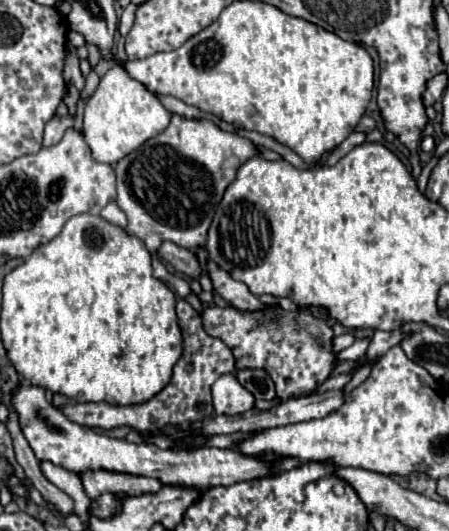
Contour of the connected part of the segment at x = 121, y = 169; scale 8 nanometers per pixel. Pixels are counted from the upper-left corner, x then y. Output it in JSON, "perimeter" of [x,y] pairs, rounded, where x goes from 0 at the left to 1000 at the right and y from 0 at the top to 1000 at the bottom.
{"perimeter":[[[385,213],[363,250],[336,258],[301,288],[287,288],[261,307],[261,386],[287,416],[278,439],[323,458],[339,480],[343,522],[367,527],[401,559],[428,552],[423,537],[410,522],[370,514],[367,499],[350,482],[354,461],[385,454],[412,469],[448,465],[510,341],[519,341],[528,318],[555,296],[572,292],[581,288],[555,262],[497,247],[465,224],[412,224]]]}

